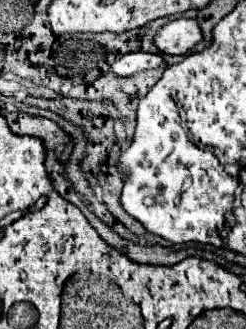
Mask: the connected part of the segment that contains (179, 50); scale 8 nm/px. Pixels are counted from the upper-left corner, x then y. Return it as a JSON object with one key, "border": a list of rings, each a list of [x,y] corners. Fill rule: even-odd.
{"border":[[[180,18],[164,24],[152,42],[162,54],[188,54],[202,42],[202,32],[196,20]]]}

